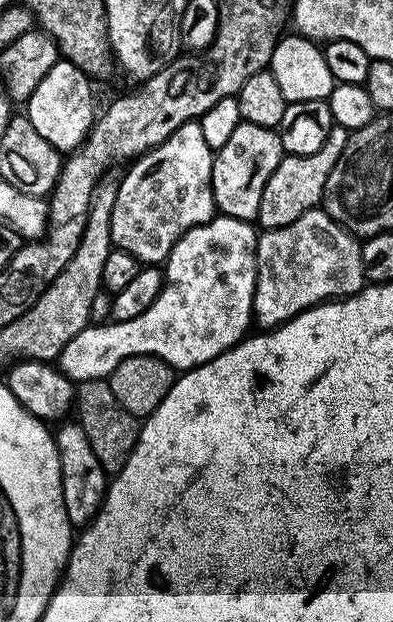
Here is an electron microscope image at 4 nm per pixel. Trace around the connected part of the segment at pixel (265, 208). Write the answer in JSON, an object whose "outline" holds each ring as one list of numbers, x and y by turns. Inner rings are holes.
{"outline":[[334,125,319,151,314,151,311,155,282,156,267,187,263,187,263,199,259,199,259,211,255,221,262,230,287,227,288,224,294,223,295,219,299,219,304,213,301,205,306,205,309,209,321,205,327,175,331,175,331,167,335,167,339,155,343,155,343,147,348,143,349,135,350,130]]}

